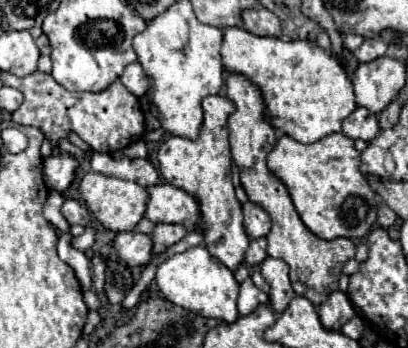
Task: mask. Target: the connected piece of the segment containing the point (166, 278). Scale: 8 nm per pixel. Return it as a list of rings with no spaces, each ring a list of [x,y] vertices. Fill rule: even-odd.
[[[192,246],[186,252],[174,254],[166,262],[162,262],[156,272],[156,284],[166,300],[190,312],[222,322],[234,322],[238,318],[236,298],[240,284],[236,282],[234,274],[226,266],[222,266],[222,262],[218,262],[218,258],[214,258],[204,246]]]

